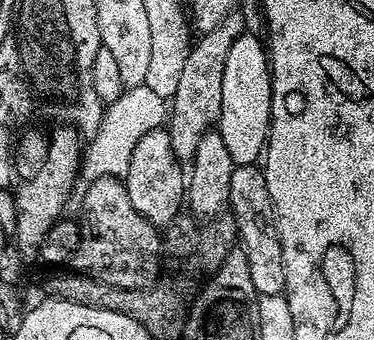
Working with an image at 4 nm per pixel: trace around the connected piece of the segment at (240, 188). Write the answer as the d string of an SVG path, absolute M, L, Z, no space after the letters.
M240 164L232 170L232 182L228 182L228 212L234 215L234 228L238 231L237 243L242 253L248 260L248 275L252 278L252 286L258 296L280 296L286 291L286 279L284 278L284 254L278 241L278 229L272 198L268 194L268 182L266 173L258 164Z

